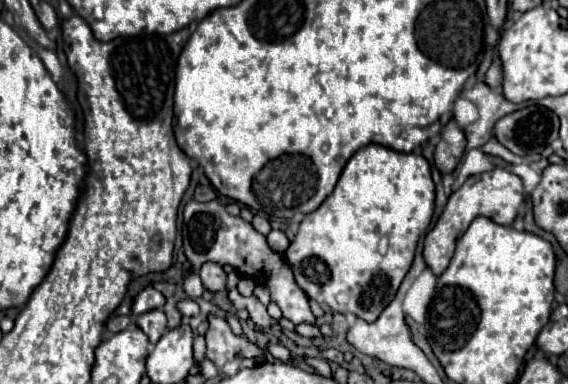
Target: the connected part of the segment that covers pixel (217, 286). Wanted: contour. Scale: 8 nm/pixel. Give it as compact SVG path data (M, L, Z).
M206 263L200 269L200 279L206 291L210 293L218 293L218 291L228 291L228 283L226 283L226 273L222 269L222 265L216 263Z

